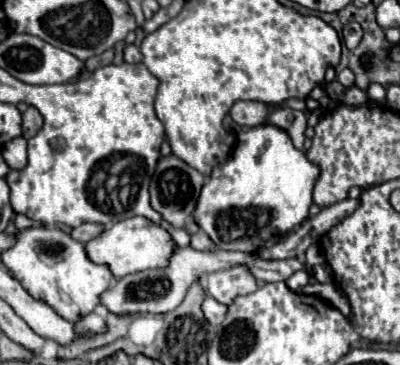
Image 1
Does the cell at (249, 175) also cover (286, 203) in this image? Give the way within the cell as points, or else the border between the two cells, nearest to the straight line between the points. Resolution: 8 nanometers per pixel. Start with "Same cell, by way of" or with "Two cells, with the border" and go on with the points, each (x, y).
Same cell, by way of (261, 186)

